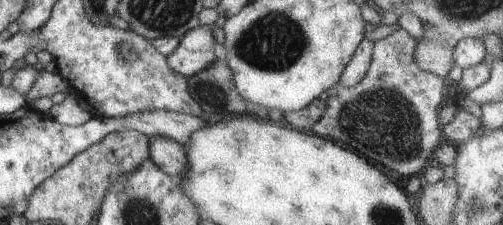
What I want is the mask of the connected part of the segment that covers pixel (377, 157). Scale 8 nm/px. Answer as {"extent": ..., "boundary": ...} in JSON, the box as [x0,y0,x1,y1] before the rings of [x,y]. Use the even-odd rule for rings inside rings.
{"extent":[311,28,450,178],"boundary":[[[404,28],[397,30],[395,33],[375,42],[372,52],[372,59],[370,62],[370,67],[367,69],[365,76],[361,82],[355,84],[355,86],[344,87],[339,84],[331,87],[327,94],[329,98],[326,101],[326,107],[320,119],[312,126],[311,132],[314,135],[339,142],[342,146],[347,146],[347,148],[357,152],[357,154],[364,157],[367,161],[372,164],[381,164],[381,166],[387,166],[391,170],[395,170],[401,176],[407,176],[409,178],[417,175],[421,175],[425,167],[432,162],[431,156],[432,152],[439,146],[442,142],[441,128],[442,124],[439,120],[439,111],[437,108],[443,104],[443,90],[445,90],[445,85],[450,85],[446,79],[442,79],[436,74],[430,73],[429,71],[424,71],[414,59],[414,52],[418,46],[418,40],[414,39]]]}

